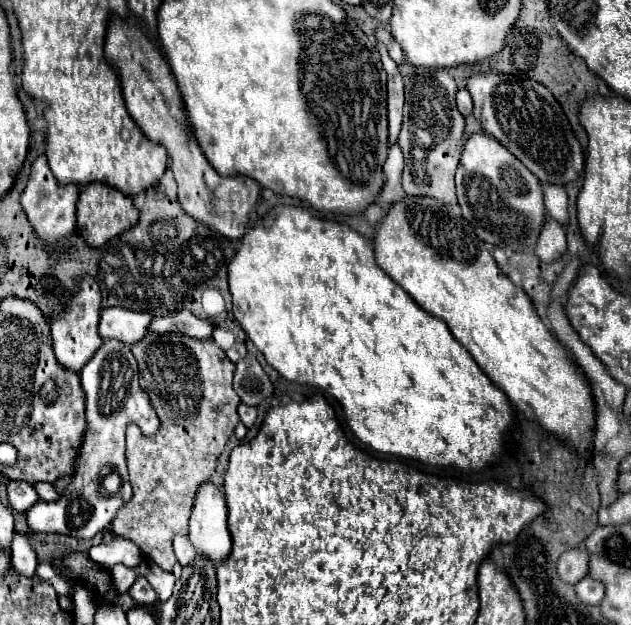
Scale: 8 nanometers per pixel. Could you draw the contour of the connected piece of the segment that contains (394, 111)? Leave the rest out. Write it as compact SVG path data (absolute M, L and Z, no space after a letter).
M376 42L380 56L382 56L382 64L384 70L388 74L388 124L390 124L390 144L394 144L394 140L400 134L400 124L402 124L402 106L404 106L404 82L402 82L402 74L396 66L396 62L388 56L388 50Z

